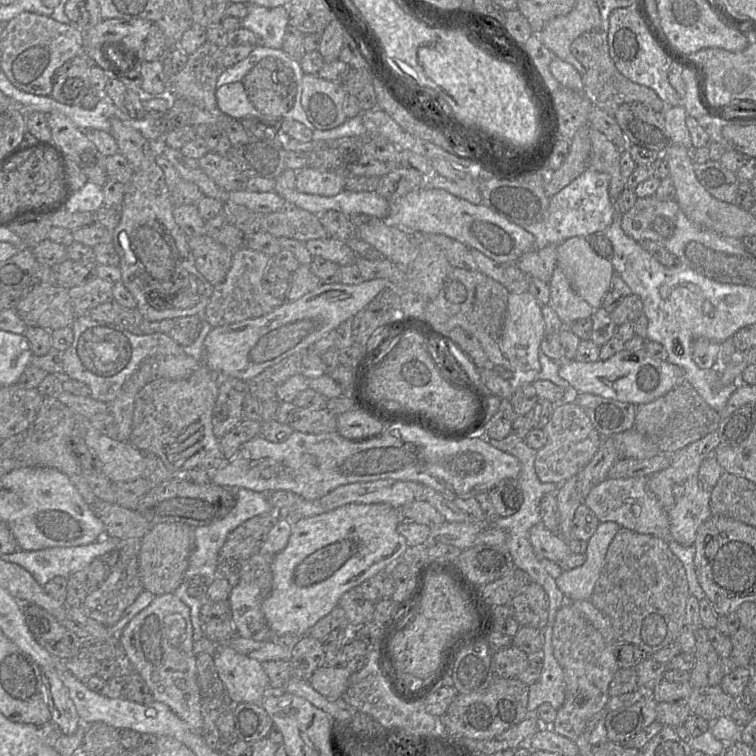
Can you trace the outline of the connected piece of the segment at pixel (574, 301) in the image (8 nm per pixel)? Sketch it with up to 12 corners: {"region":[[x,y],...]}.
{"region":[[558,266],[549,304],[564,327],[592,317],[595,310],[575,293]]}

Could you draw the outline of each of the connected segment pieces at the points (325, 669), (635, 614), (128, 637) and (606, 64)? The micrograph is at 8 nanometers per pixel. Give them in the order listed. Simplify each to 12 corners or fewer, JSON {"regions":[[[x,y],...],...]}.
{"regions":[[[321,666],[311,686],[328,700],[340,699],[351,672]],[[620,528],[590,601],[616,642],[677,642],[690,590],[668,541]],[[154,596],[120,632],[123,665],[202,734],[190,608]],[[607,32],[583,33],[571,53],[585,69],[583,94],[613,116],[623,103],[667,107],[616,69]]]}

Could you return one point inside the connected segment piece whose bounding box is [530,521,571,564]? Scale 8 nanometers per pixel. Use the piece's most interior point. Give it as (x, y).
(546, 544)

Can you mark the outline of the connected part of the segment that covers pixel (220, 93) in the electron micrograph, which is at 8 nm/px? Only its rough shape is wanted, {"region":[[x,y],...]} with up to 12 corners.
{"region":[[242,82],[216,88],[216,106],[241,121],[261,117]]}

